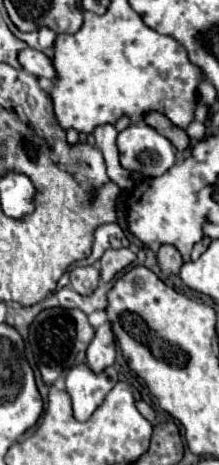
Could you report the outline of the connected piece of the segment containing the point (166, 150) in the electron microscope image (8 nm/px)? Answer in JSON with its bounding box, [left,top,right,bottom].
[117,122,175,178]

